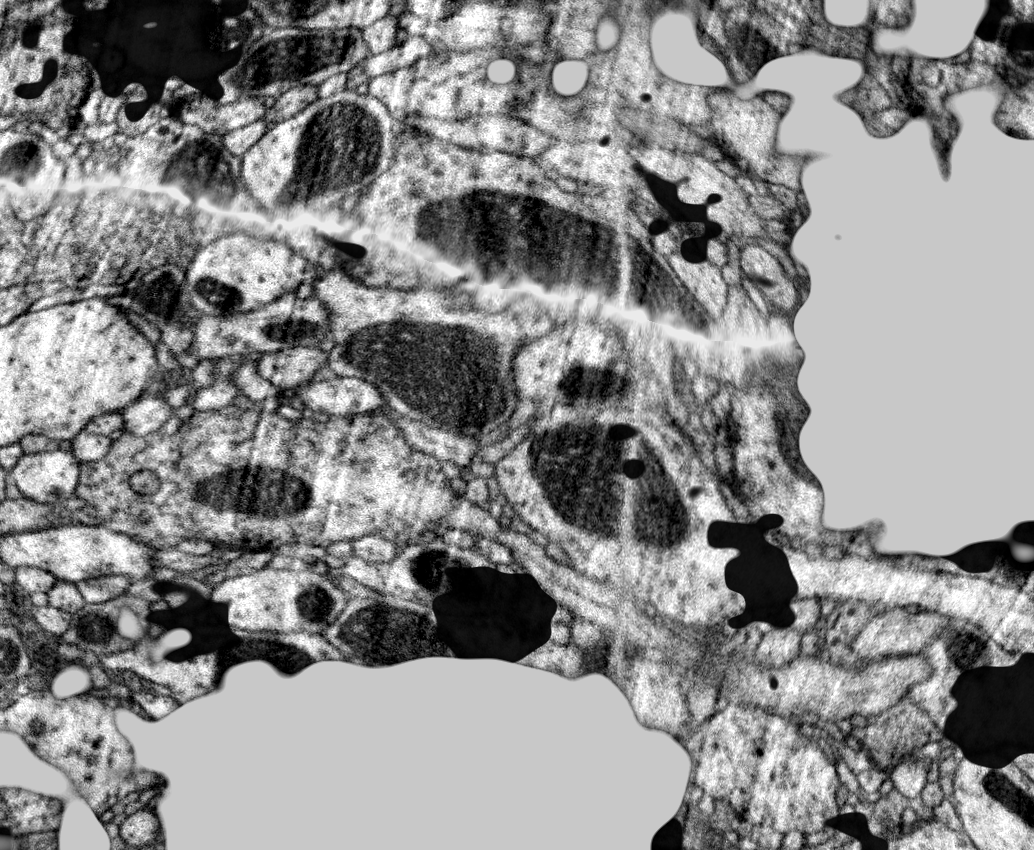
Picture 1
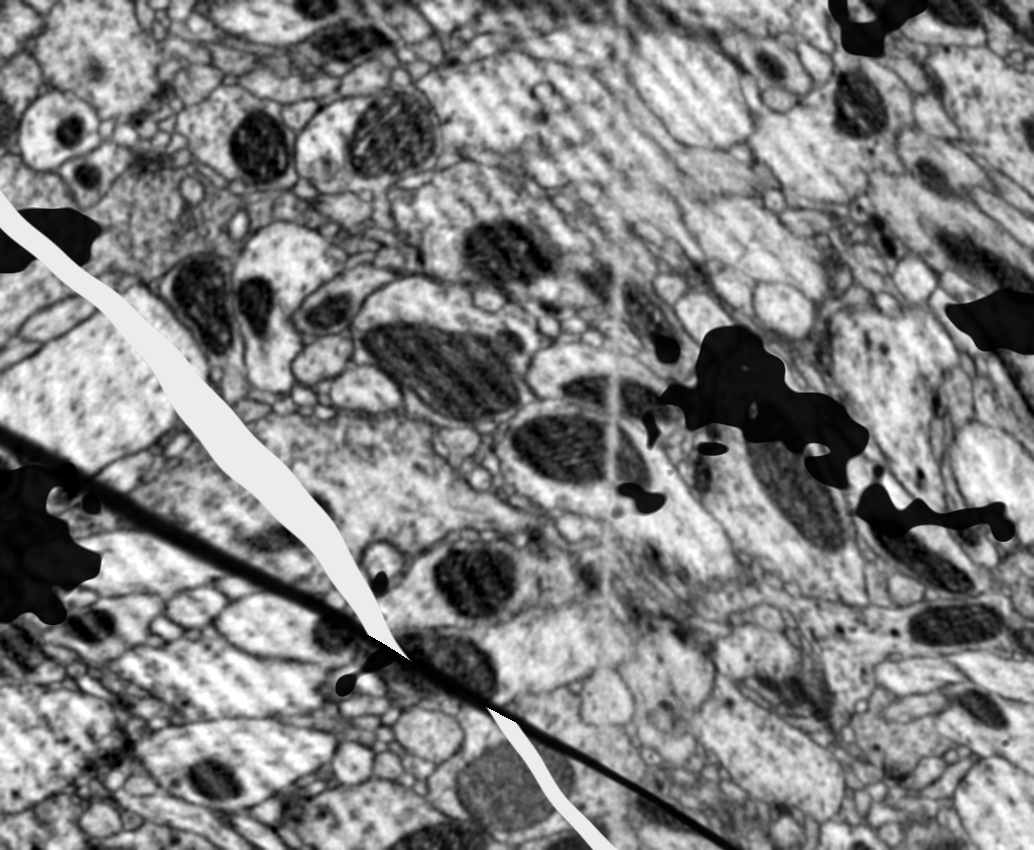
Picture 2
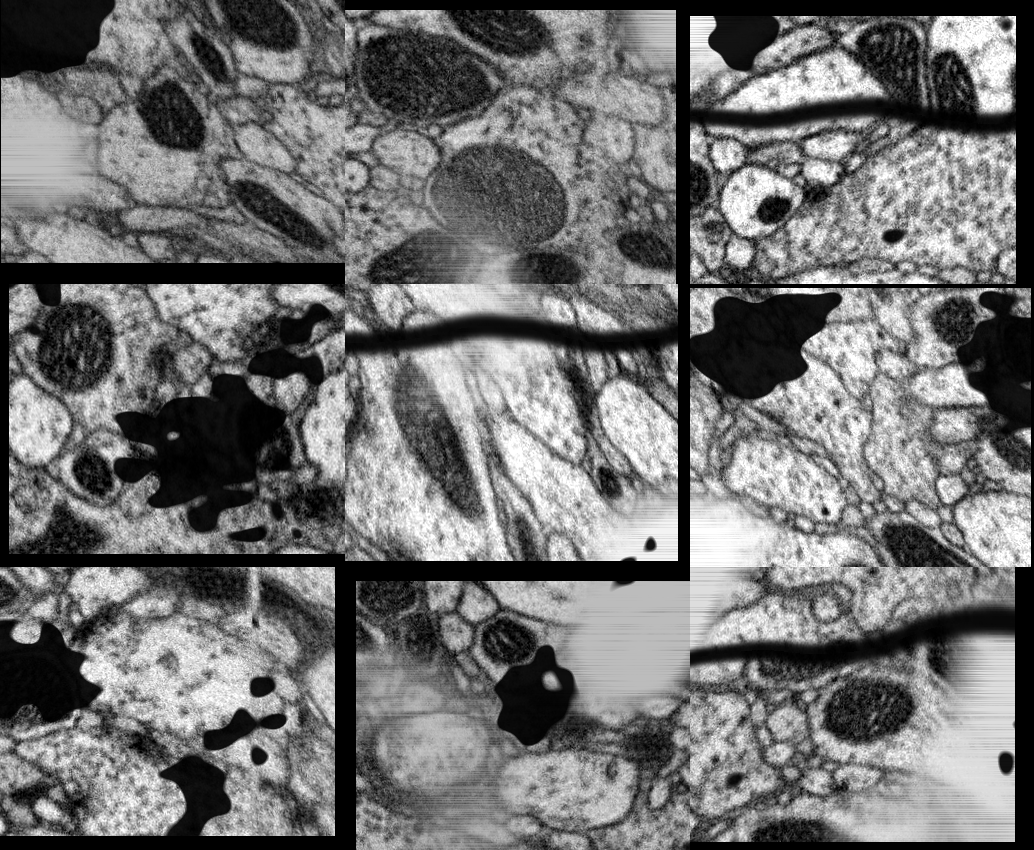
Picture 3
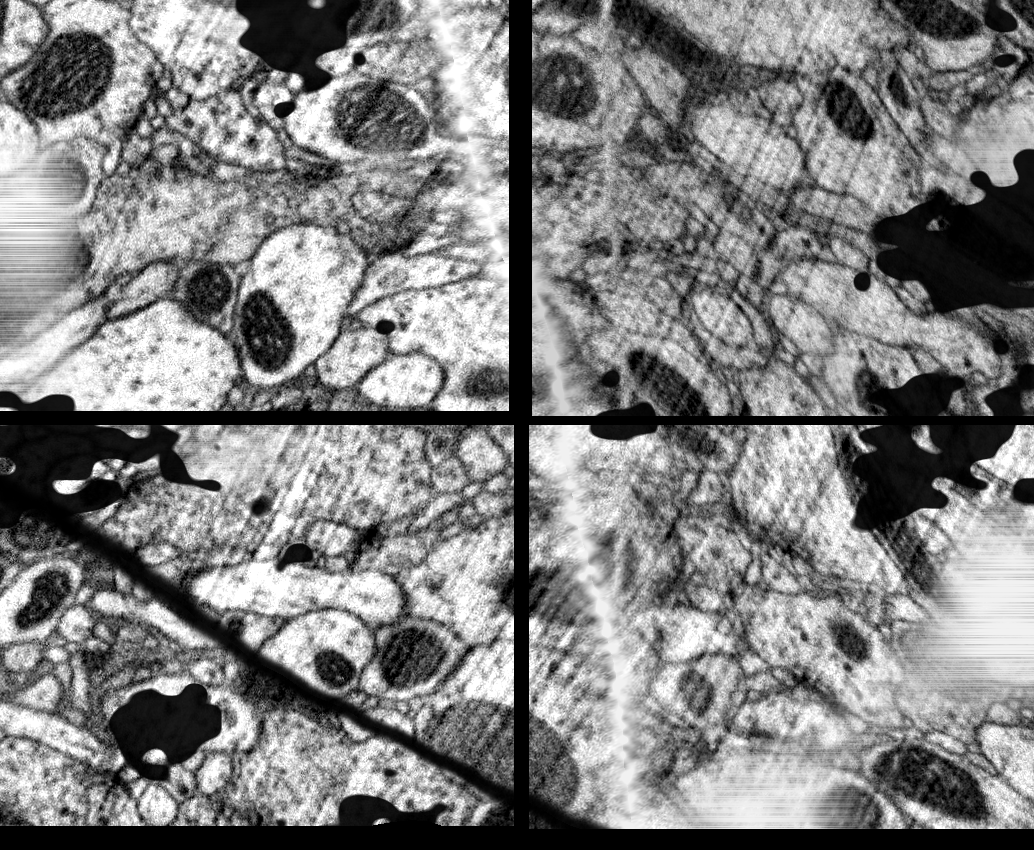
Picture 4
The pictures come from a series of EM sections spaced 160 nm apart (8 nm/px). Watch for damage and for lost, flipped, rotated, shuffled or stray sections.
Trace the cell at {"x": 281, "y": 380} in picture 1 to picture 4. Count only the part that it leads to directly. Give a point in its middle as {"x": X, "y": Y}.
{"x": 351, "y": 355}

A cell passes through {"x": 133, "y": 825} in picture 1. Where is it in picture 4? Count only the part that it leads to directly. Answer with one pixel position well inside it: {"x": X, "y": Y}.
{"x": 155, "y": 806}

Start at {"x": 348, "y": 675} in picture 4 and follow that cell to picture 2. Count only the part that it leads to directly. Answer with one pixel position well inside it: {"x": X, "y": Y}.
{"x": 314, "y": 626}

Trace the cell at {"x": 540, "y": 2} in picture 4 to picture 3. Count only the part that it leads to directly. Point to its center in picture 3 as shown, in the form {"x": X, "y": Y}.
{"x": 104, "y": 582}

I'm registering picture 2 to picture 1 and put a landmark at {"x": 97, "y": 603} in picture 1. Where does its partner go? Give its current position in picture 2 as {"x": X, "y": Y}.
{"x": 71, "y": 606}

